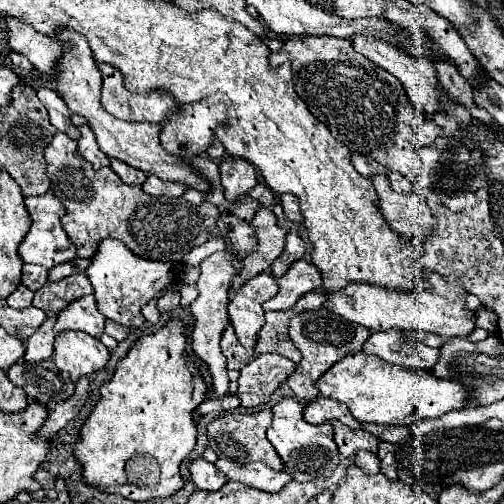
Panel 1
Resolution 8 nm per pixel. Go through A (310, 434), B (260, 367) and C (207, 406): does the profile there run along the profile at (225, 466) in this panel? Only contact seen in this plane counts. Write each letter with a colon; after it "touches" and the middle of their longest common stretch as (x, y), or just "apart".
A: touches (288, 472)
B: apart
C: apart

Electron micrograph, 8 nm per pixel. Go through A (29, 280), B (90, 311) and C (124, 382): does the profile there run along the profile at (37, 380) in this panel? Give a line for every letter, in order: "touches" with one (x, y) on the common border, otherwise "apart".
A: apart
B: apart
C: apart

